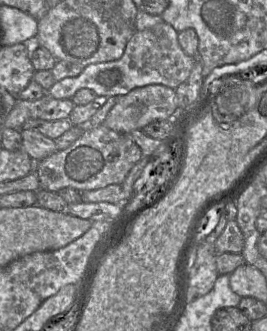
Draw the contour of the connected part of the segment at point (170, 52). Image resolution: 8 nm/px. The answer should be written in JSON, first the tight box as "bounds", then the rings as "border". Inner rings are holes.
{"bounds":[47,21,197,99],"border":[[[162,21],[154,27],[135,31],[118,60],[90,64],[76,77],[55,82],[47,91],[55,99],[71,99],[80,89],[92,90],[97,96],[122,96],[137,87],[158,84],[177,88],[190,75],[197,58],[187,55],[178,42],[178,32]]]}

